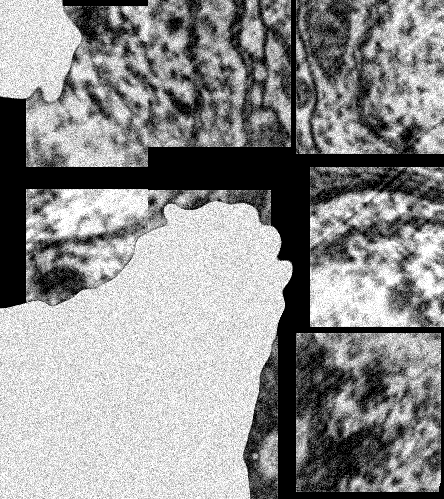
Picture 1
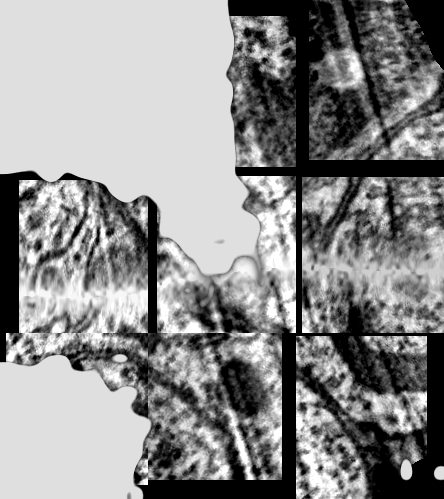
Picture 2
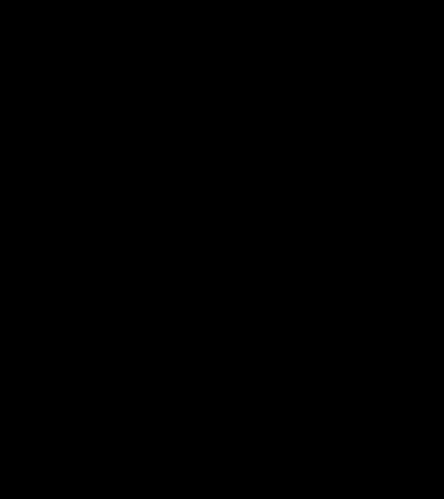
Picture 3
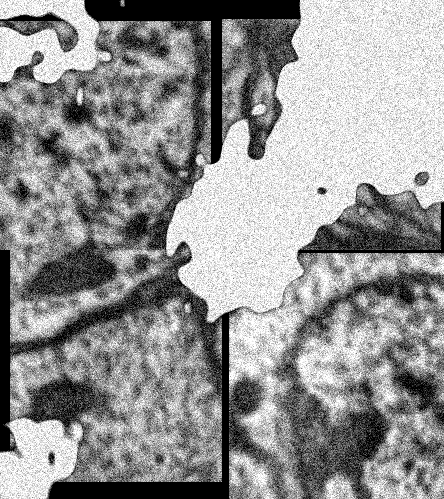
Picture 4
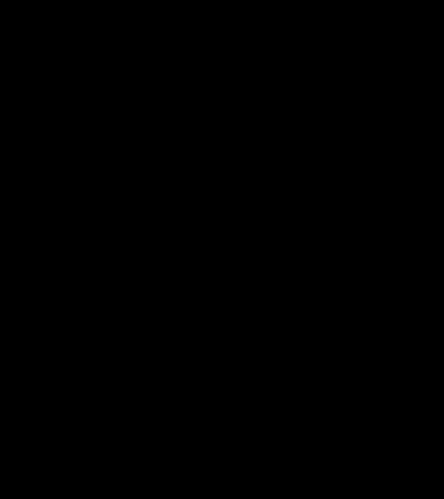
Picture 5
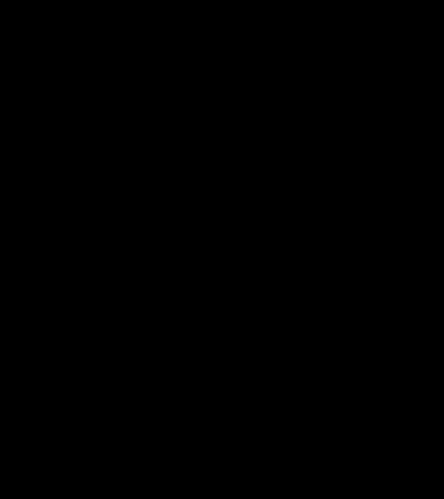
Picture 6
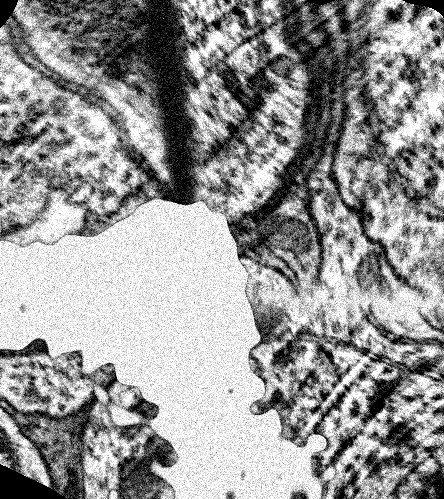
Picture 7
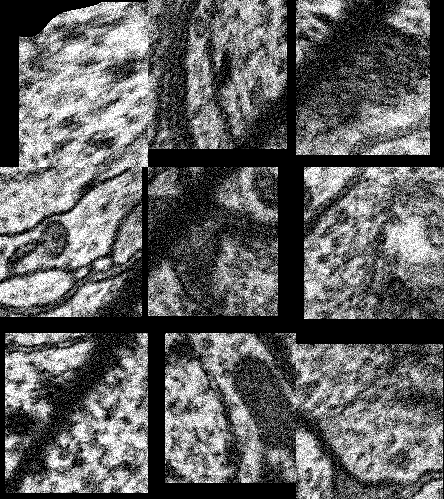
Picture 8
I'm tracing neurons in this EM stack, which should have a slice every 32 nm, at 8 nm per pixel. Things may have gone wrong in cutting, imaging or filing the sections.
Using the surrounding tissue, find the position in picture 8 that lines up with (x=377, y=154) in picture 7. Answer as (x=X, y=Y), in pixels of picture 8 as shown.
(x=140, y=141)

